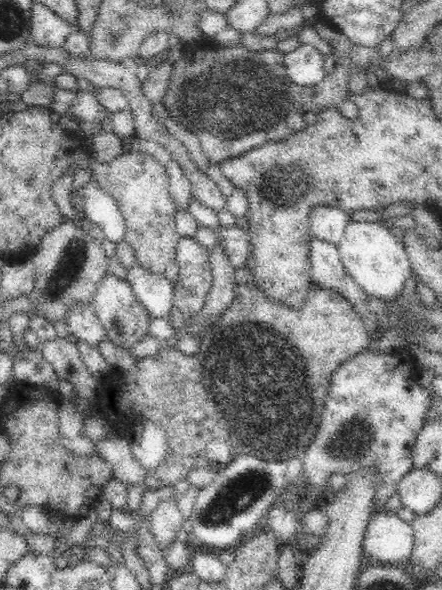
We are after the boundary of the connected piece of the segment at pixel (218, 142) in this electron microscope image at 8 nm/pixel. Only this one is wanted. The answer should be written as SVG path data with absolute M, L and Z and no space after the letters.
M320 20L316 21L313 28L321 38L330 41L336 48L336 55L332 57L337 65L331 75L325 75L323 81L311 87L301 87L290 81L285 69L285 53L278 51L259 50L256 52L240 45L231 48L219 46L209 51L207 47L191 45L185 51L185 55L182 54L181 59L174 63L173 77L171 77L167 94L161 102L168 108L176 123L180 123L198 137L209 162L219 164L243 156L271 142L285 141L291 134L306 127L303 115L307 115L308 111L319 113L323 109L334 107L347 118L356 116L355 104L349 100L349 75L353 69L362 69L366 73L368 66L379 66L381 63L378 56L379 47L365 49L350 45L341 32L335 31L326 22Z

